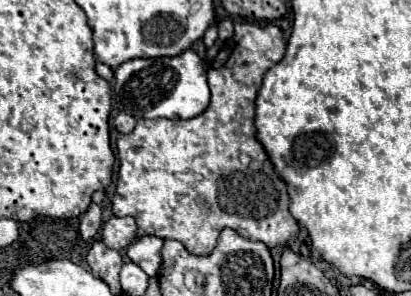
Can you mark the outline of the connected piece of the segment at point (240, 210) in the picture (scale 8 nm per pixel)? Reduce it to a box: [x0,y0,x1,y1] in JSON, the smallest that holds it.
[111,23,299,255]

